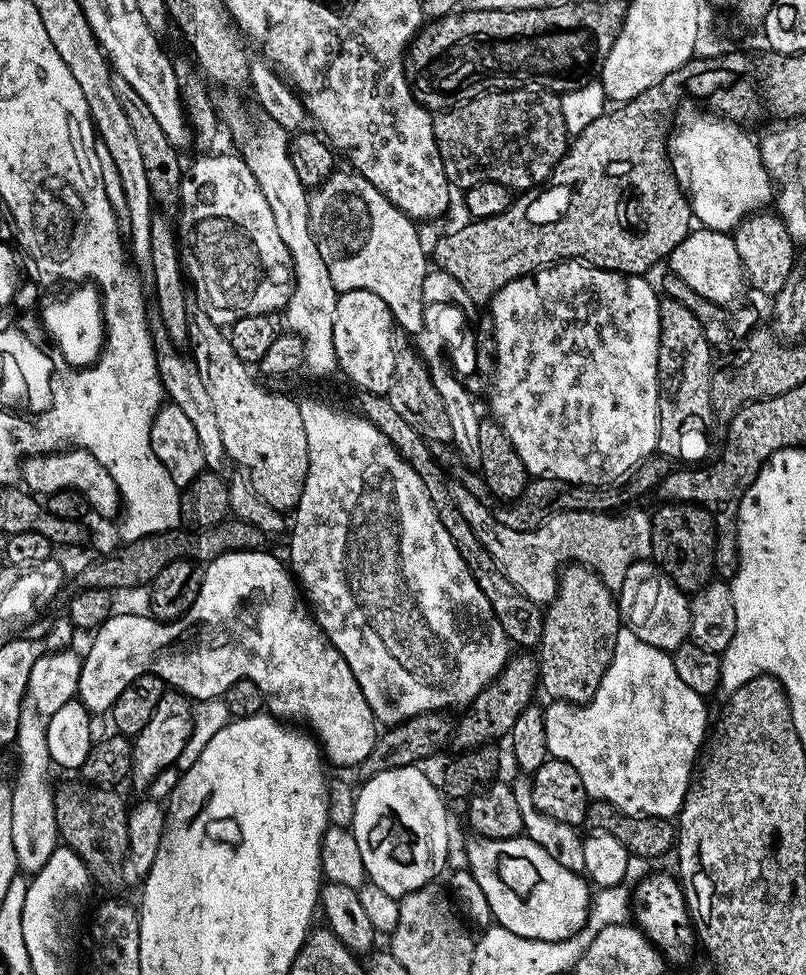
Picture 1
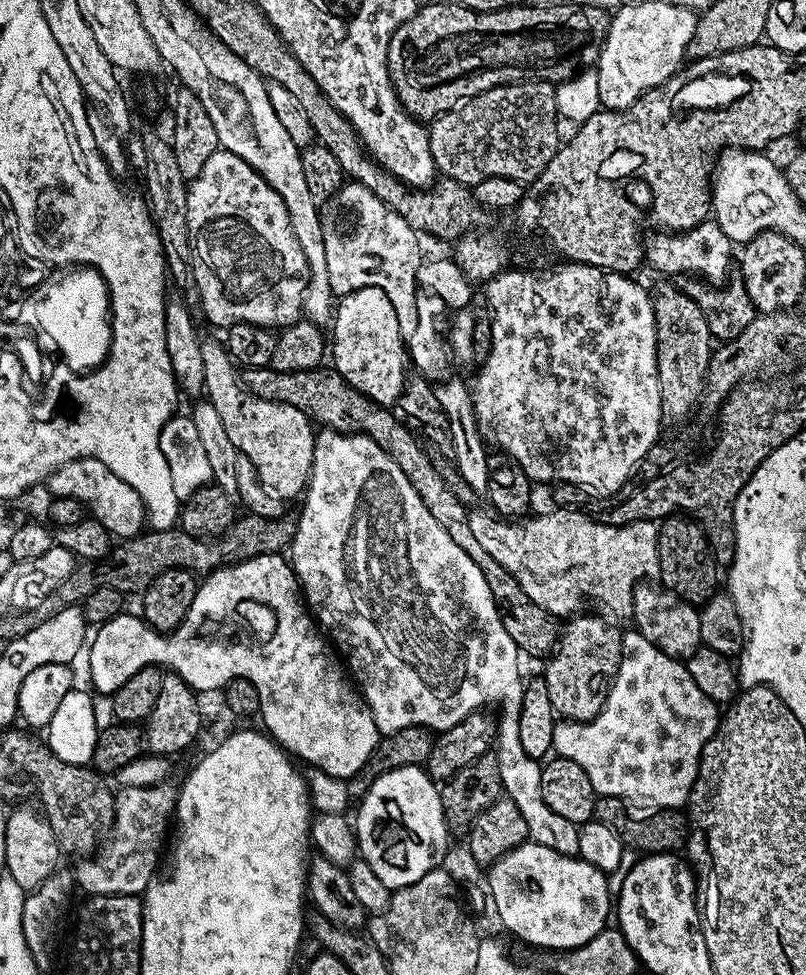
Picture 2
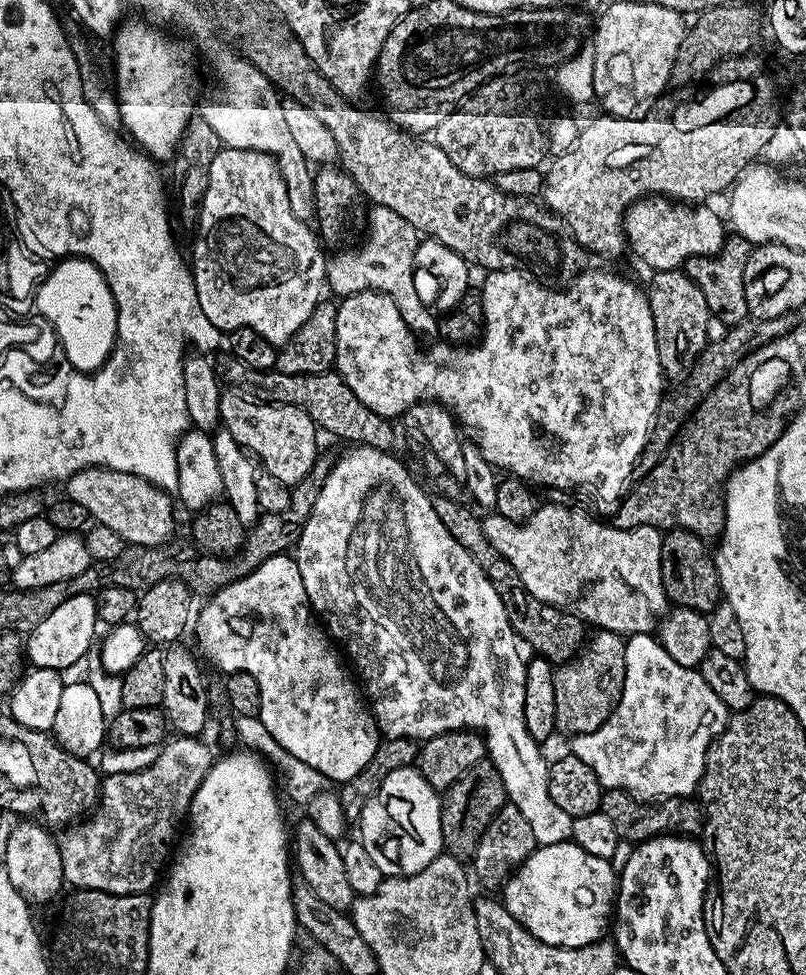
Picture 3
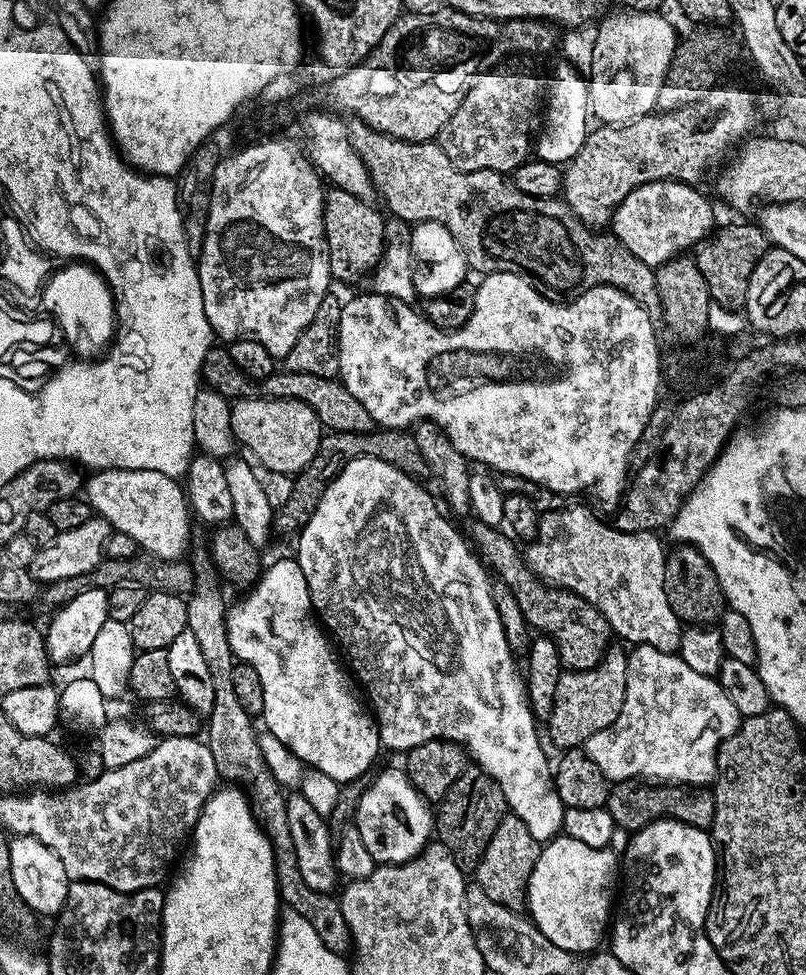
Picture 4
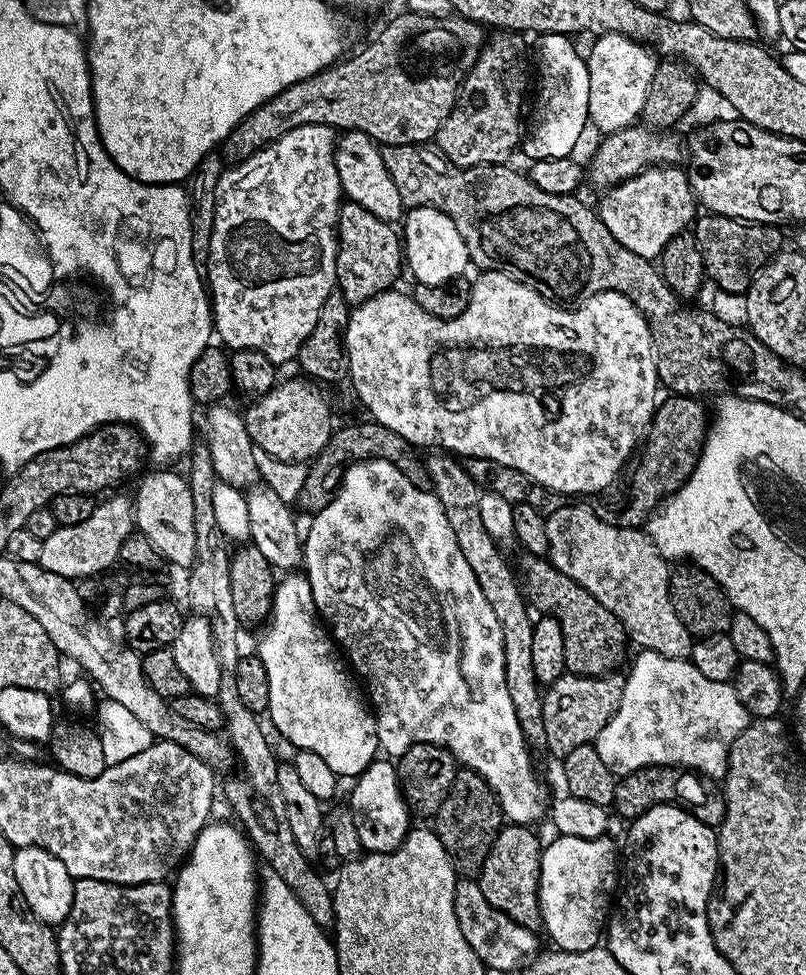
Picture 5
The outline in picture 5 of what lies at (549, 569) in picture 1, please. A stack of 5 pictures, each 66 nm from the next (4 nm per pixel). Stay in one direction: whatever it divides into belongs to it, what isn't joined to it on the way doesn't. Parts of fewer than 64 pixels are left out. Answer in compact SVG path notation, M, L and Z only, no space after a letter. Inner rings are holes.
M568 502L547 513L547 559L610 610L622 622L633 645L641 644L641 649L657 652L669 660L685 659L692 651L694 638L678 622L678 614L674 614L670 602L669 561L652 545L647 531L621 528L613 521L611 524L594 509L580 503L584 502Z

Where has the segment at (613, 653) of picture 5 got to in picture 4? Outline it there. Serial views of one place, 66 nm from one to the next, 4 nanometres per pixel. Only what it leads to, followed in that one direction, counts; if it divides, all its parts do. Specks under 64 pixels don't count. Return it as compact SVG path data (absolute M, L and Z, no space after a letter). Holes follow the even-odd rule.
M473 519L471 523L467 535L475 551L493 573L496 571L500 575L497 576L499 583L505 584L510 594L514 594L518 602L518 610L522 610L529 629L547 636L552 641L553 646L558 650L561 665L567 671L581 672L593 668L604 657L614 640L612 627L608 625L603 614L593 604L586 603L573 592L568 592L565 588L551 587L534 575L521 549L519 552L515 548L517 545L510 539L507 531L499 527L491 528L477 519Z

